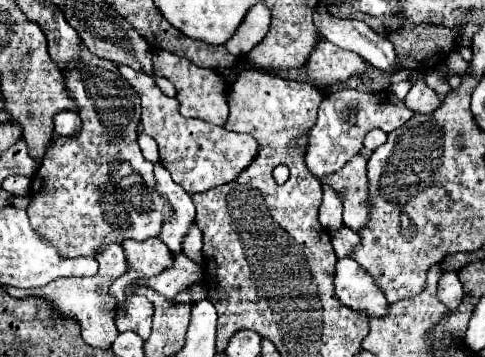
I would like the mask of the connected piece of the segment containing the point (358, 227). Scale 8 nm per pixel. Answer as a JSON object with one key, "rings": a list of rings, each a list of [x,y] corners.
{"rings":[[[355,154],[339,172],[327,176],[337,196],[343,202],[343,224],[353,232],[361,232],[369,222],[369,180],[367,160]]]}

